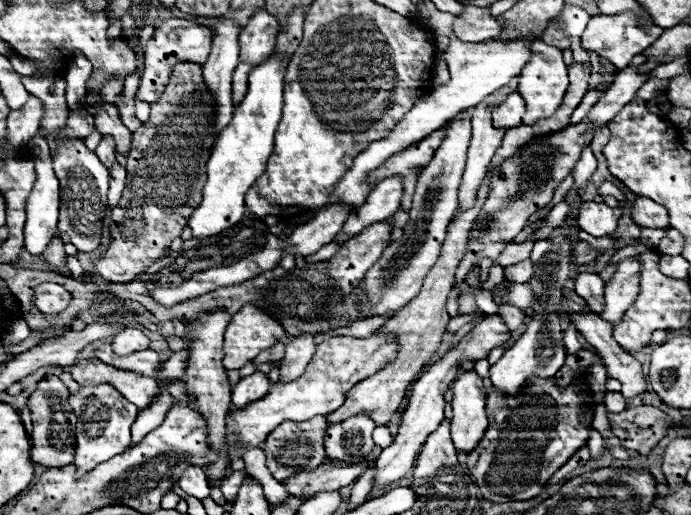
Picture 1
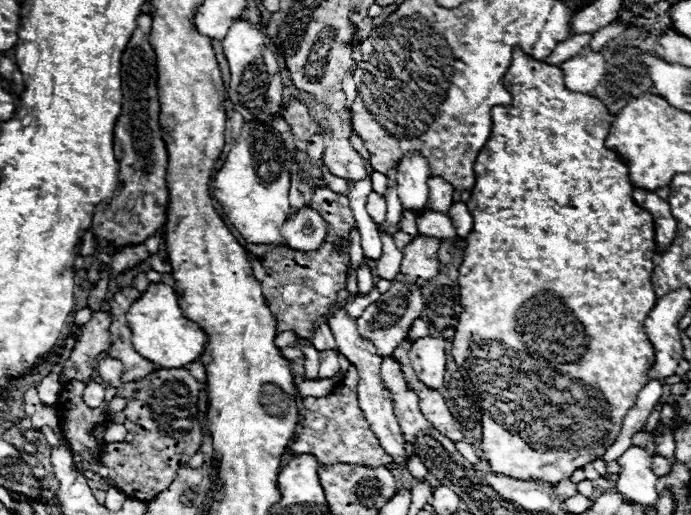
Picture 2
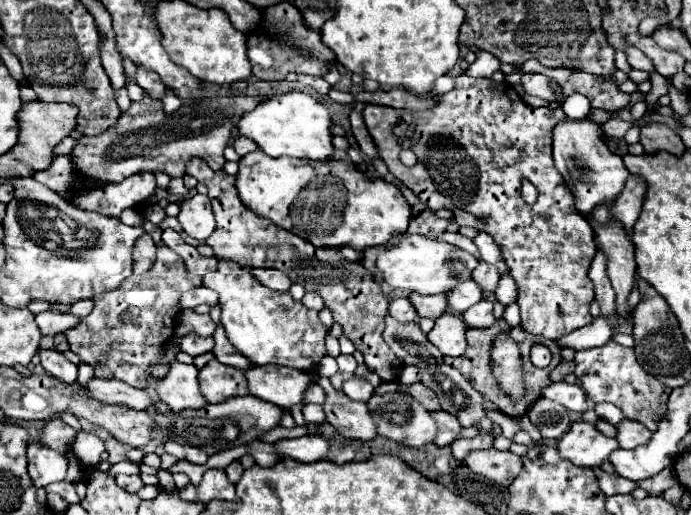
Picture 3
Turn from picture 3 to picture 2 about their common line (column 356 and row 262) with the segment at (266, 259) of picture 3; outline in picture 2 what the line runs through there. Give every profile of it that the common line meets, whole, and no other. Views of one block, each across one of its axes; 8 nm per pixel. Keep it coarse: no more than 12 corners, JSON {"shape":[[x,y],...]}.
{"shape":[[314,190],[326,244],[276,246],[262,294],[278,330],[312,338],[346,286],[348,196]]}

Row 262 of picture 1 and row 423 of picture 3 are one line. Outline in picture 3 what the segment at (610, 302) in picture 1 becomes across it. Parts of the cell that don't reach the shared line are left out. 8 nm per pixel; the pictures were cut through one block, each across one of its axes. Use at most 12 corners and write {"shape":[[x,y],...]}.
{"shape":[[624,418],[616,440],[620,448],[636,448],[652,438],[652,432],[636,420]]}

